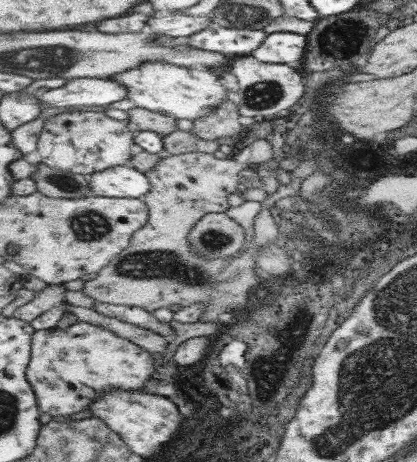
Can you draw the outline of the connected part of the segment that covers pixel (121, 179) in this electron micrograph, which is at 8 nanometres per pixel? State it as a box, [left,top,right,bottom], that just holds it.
[89,164,152,198]

